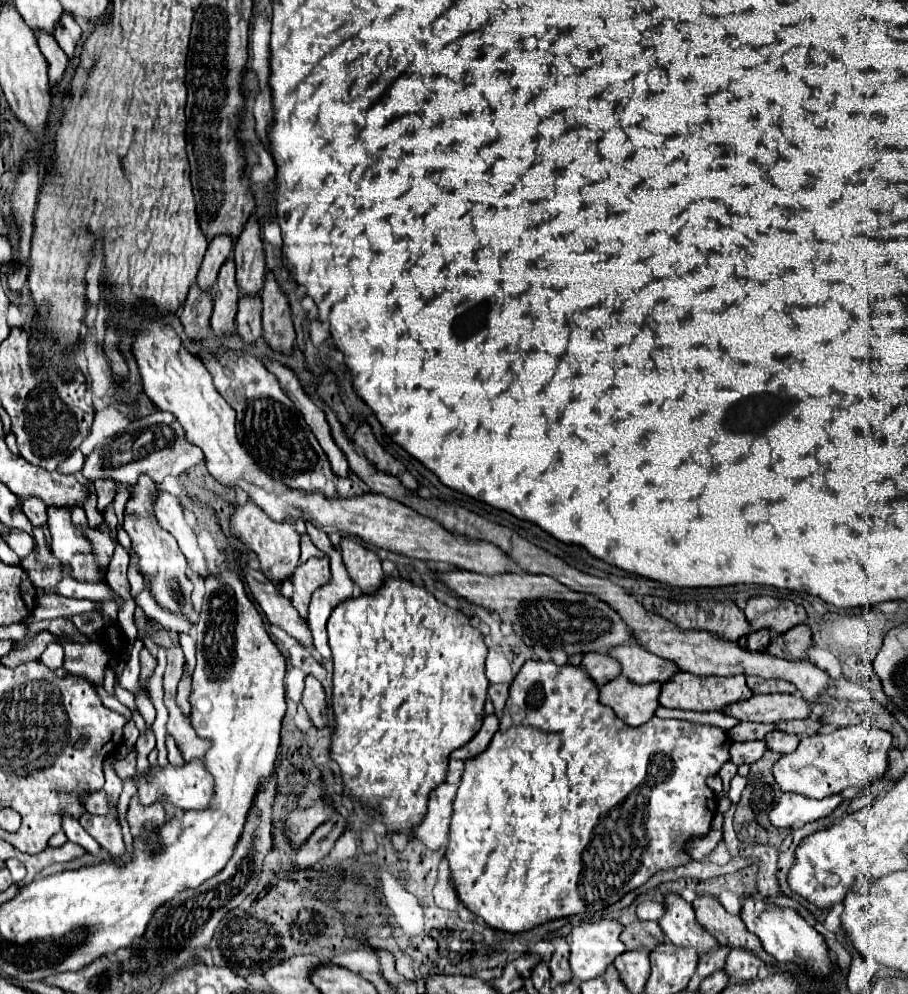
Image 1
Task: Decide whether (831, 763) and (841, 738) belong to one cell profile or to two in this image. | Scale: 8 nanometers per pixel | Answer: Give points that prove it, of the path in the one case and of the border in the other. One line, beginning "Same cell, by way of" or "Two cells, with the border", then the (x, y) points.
Same cell, by way of (830, 753)

